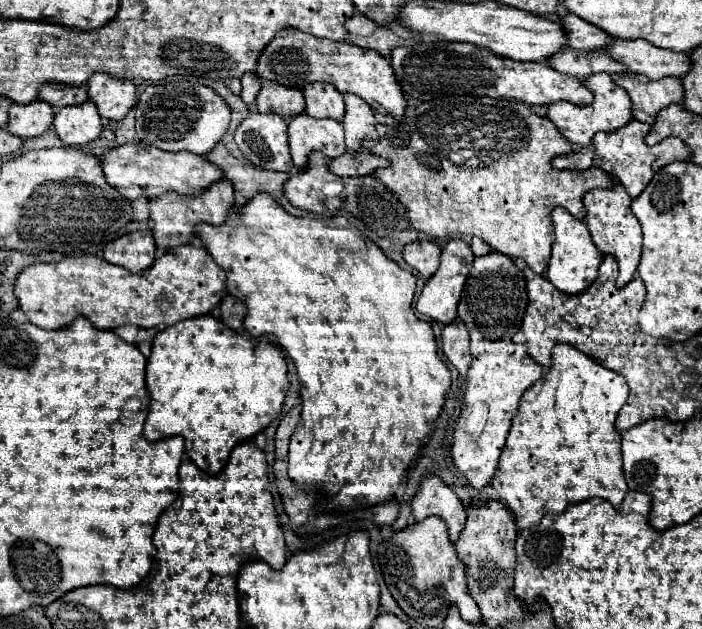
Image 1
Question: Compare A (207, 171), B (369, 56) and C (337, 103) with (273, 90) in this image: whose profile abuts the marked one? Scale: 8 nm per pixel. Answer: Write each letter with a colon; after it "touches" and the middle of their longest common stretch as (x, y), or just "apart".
A: apart
B: touches (282, 84)
C: touches (304, 99)

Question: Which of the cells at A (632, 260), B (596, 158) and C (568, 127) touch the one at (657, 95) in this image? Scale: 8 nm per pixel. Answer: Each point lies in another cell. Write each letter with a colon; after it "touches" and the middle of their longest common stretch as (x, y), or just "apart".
A: apart
B: touches (642, 121)
C: touches (626, 92)

